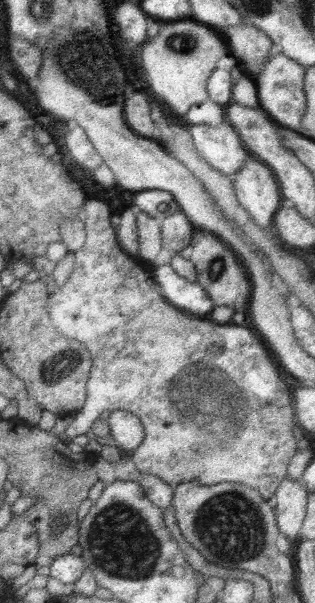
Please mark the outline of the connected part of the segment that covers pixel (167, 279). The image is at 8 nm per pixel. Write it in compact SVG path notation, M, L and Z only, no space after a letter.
M168 264L156 266L152 276L158 282L160 294L166 298L168 304L192 316L206 316L214 308L208 292L198 282L188 282L186 278L174 274Z

